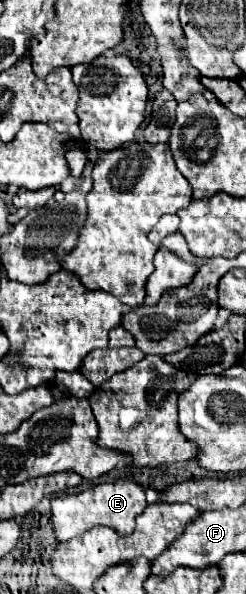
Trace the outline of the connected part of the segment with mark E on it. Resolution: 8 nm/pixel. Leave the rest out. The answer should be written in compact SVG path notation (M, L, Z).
M115 480L115 482L107 482L95 488L83 490L79 494L61 494L53 498L51 500L51 526L59 542L81 536L93 526L115 528L115 532L123 536L135 530L135 518L145 510L145 506L147 506L145 492L139 484L133 484L129 480Z

